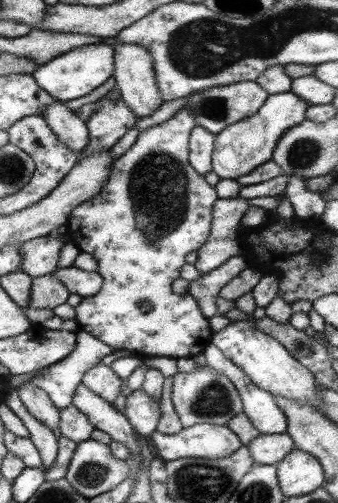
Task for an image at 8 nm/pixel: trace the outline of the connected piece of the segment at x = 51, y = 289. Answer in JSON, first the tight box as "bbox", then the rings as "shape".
{"bbox":[26,274,68,310],"shape":[[[54,274],[33,277],[30,283],[30,299],[26,306],[51,310],[64,303],[68,295],[66,286],[62,286],[62,282]]]}

